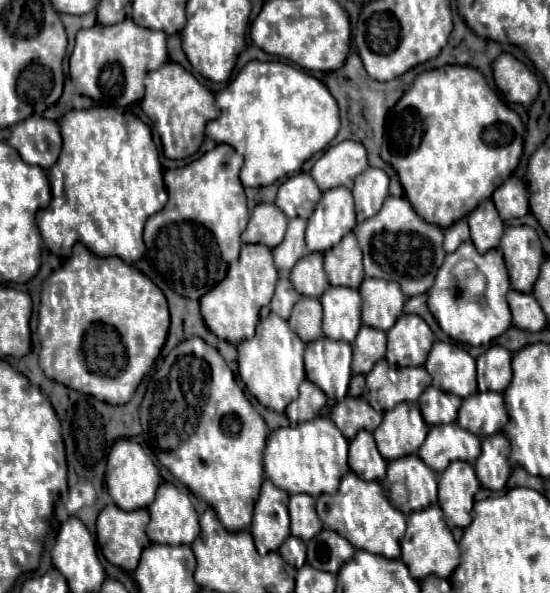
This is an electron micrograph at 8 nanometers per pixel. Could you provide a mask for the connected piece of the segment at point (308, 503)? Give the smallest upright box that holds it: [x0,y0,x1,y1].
[290,495,322,541]

